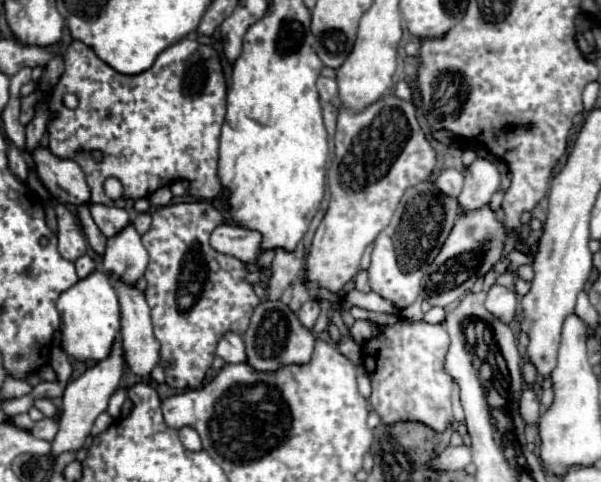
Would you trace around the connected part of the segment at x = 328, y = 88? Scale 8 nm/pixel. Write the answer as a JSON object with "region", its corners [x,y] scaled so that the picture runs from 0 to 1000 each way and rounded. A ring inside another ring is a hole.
{"region":[[[531,160],[527,164],[527,189],[531,189],[534,210],[547,214],[547,210],[554,210],[561,201],[561,168],[544,164],[544,160]]]}

